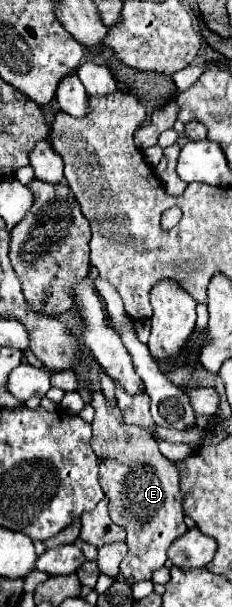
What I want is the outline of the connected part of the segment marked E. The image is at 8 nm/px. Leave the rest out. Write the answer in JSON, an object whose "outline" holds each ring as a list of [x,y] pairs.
{"outline":[[[99,391],[91,393],[95,409],[91,447],[99,457],[99,485],[109,497],[111,519],[127,531],[129,553],[121,561],[121,575],[129,585],[147,581],[167,561],[169,545],[187,531],[183,521],[183,493],[177,467],[159,453],[145,429],[129,427],[121,419],[115,401],[109,401]]]}

